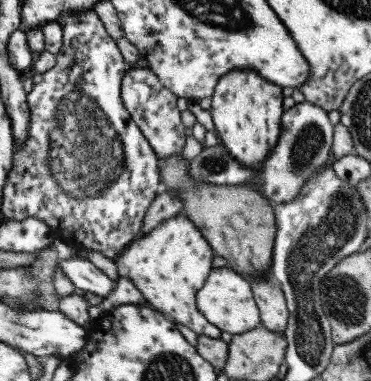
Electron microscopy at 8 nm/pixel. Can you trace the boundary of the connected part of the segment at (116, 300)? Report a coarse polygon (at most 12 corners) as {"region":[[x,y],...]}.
{"region":[[119,277],[97,306],[88,304],[90,320],[120,304],[151,308],[129,278]]}

